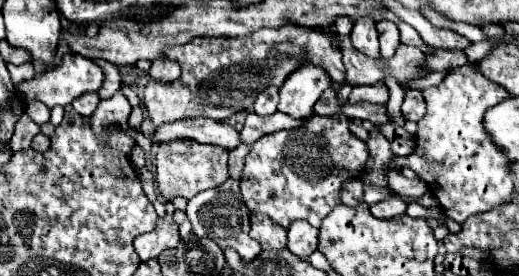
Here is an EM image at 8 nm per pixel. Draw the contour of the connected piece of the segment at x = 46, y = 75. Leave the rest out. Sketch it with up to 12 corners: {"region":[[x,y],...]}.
{"region":[[66,54],[60,66],[16,84],[16,98],[50,110],[96,92],[104,72]]}

